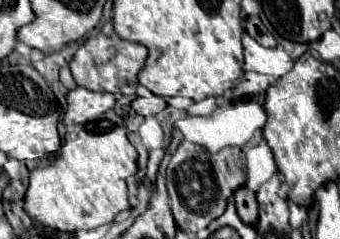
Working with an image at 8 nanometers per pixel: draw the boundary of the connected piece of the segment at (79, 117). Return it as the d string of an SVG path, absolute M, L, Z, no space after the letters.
M75 87L67 93L67 111L63 123L85 123L93 121L115 105L115 97L111 93L95 93L85 87Z

